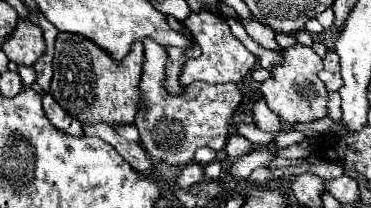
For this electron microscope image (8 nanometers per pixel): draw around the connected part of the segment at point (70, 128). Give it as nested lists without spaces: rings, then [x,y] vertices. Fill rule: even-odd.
[[[44,95],[42,99],[44,99],[46,117],[50,119],[50,123],[52,123],[58,131],[62,131],[62,133],[66,133],[66,135],[74,135],[74,137],[82,137],[82,135],[84,135],[82,123],[74,121],[68,113],[64,113],[64,109],[60,109],[60,105],[54,101],[54,97]]]

